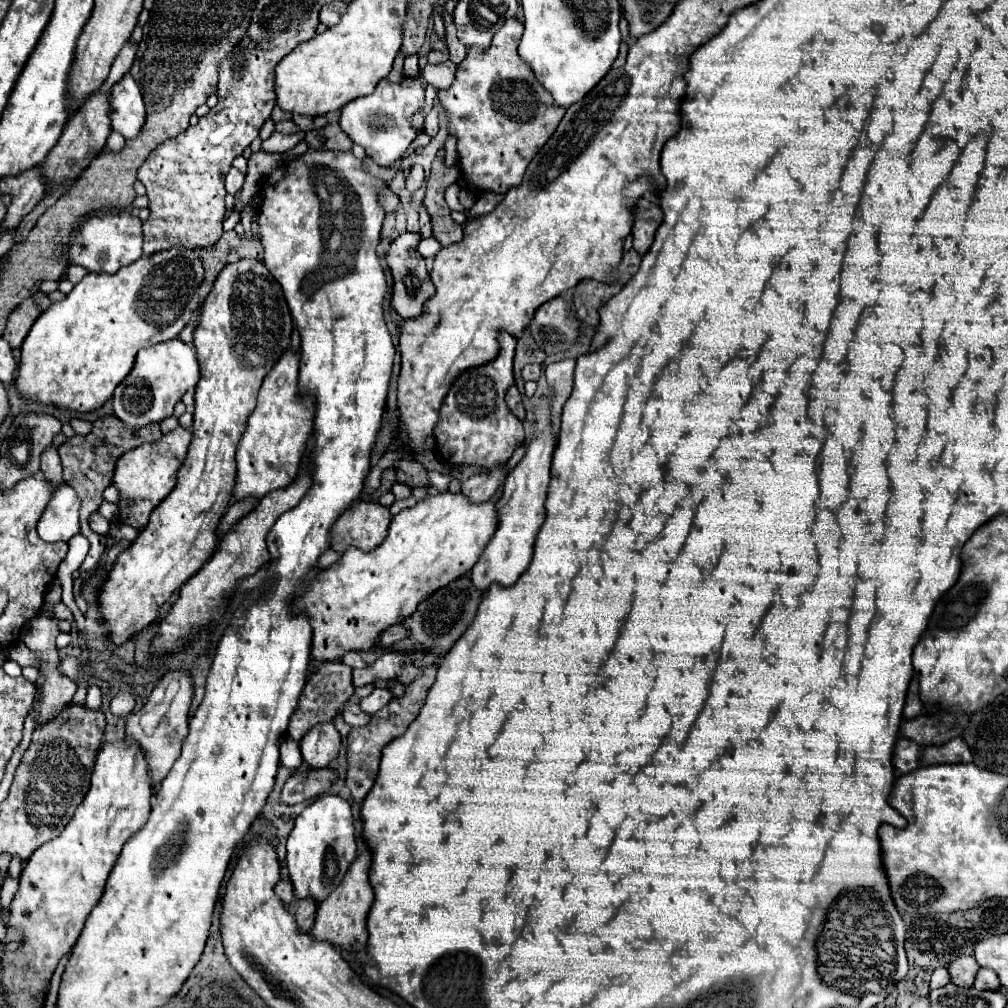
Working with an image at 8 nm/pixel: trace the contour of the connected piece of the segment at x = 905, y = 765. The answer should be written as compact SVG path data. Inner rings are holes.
M898 738L894 752L892 752L892 764L900 774L908 774L912 770L916 770L918 764L918 756L920 756L920 746L912 740L906 738Z

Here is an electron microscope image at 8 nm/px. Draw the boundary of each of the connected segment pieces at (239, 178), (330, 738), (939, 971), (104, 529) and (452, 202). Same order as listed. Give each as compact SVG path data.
M230 168L230 172L226 174L226 192L236 194L236 192L242 188L244 178L246 178L244 172L240 172L238 168Z
M332 722L316 724L300 740L302 758L312 768L326 768L340 750L340 734Z
M946 967L937 968L931 976L930 990L944 987L949 982L950 975L948 974L947 968Z
M92 512L90 514L90 518L88 518L88 524L90 524L90 528L96 532L96 534L102 534L102 536L106 536L108 534L108 520L100 514L100 512Z
M452 184L447 187L444 194L445 200L451 210L464 212L464 214L468 216L468 210L466 210L459 202L458 196L460 190L461 188L458 186L458 184Z

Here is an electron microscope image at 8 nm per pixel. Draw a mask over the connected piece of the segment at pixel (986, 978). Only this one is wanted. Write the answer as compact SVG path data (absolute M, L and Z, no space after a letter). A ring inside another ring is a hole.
M980 968L974 978L974 988L976 990L998 990L1000 980L998 980L996 972L992 972L990 968Z

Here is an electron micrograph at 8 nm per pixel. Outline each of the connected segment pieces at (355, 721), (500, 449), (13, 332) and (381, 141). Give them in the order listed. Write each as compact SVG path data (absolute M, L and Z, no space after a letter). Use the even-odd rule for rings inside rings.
M352 704L352 706L348 706L348 708L344 710L344 720L346 720L346 724L350 724L350 726L366 726L366 724L370 722L370 714L362 712L362 710L358 708L358 704Z
M500 332L498 340L502 346L498 358L486 366L466 370L452 384L440 408L440 422L434 428L436 450L450 466L502 466L524 442L524 426L504 402L508 388L514 386L512 358L516 340L506 332Z
M36 292L34 296L30 296L30 300L24 300L8 318L6 330L4 330L4 340L8 340L8 344L12 348L20 348L20 344L24 342L26 334L30 332L32 324L36 322L36 318L48 310L50 306L50 298L44 292Z
M402 78L402 82L380 80L372 94L356 98L340 110L340 128L354 144L360 144L366 154L380 166L390 166L398 160L418 136L412 126L412 116L424 108L424 88L418 78Z

